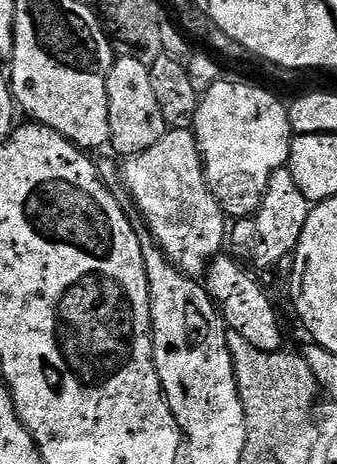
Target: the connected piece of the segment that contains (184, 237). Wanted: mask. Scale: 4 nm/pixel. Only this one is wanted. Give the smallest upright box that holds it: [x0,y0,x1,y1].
[121,129,227,277]

